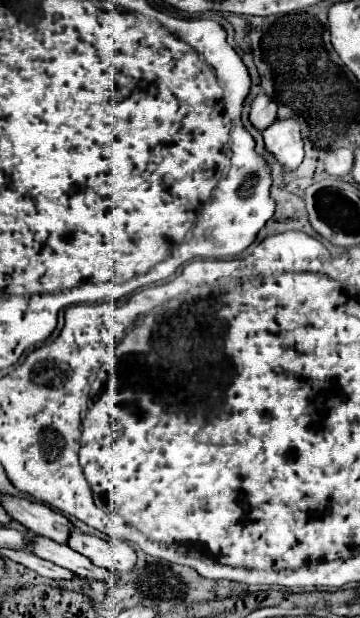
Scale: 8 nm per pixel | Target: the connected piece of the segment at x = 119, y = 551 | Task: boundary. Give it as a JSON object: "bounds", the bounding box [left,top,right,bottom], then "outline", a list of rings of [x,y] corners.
{"bounds":[67,529,137,573],"outline":[[[79,529],[71,533],[67,545],[73,547],[75,551],[79,551],[81,555],[85,555],[87,559],[91,559],[93,565],[105,567],[109,571],[127,573],[129,569],[133,569],[133,565],[137,561],[133,547],[129,547],[127,543],[105,541],[105,539],[99,539],[95,535],[81,533]]]}

